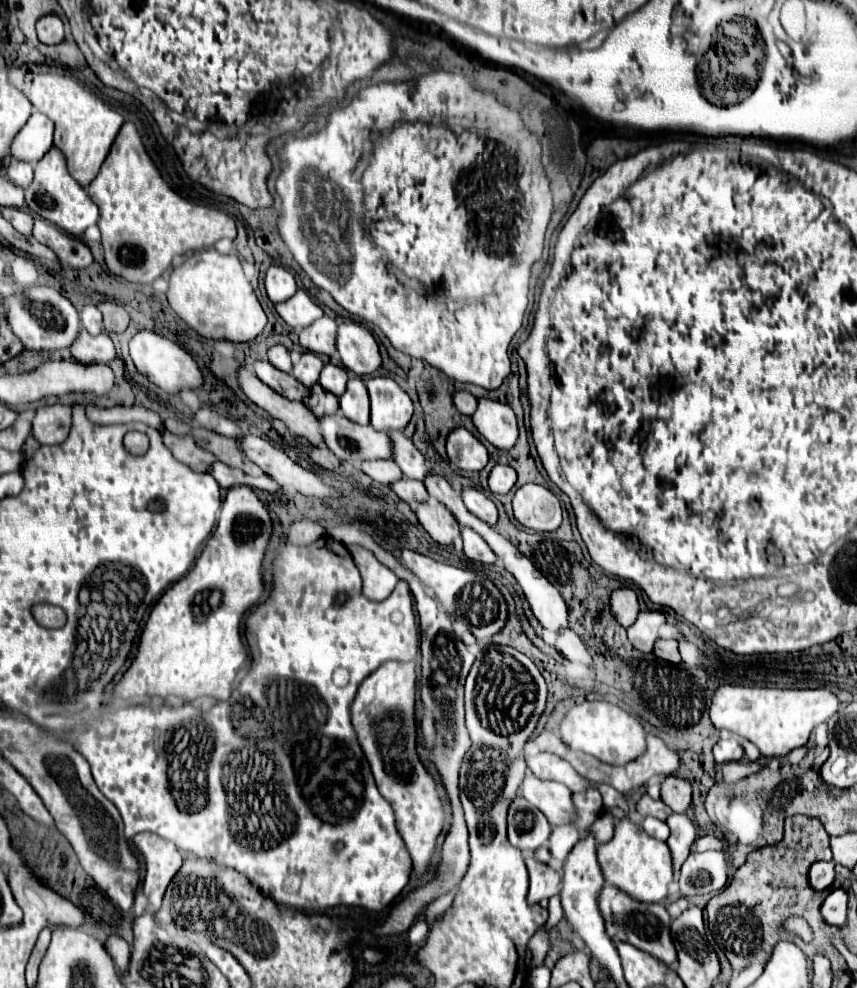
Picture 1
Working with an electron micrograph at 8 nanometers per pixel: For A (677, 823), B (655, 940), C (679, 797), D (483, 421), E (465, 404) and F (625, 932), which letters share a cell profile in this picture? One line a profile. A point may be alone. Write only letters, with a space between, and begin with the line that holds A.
A
B F
C
D
E

